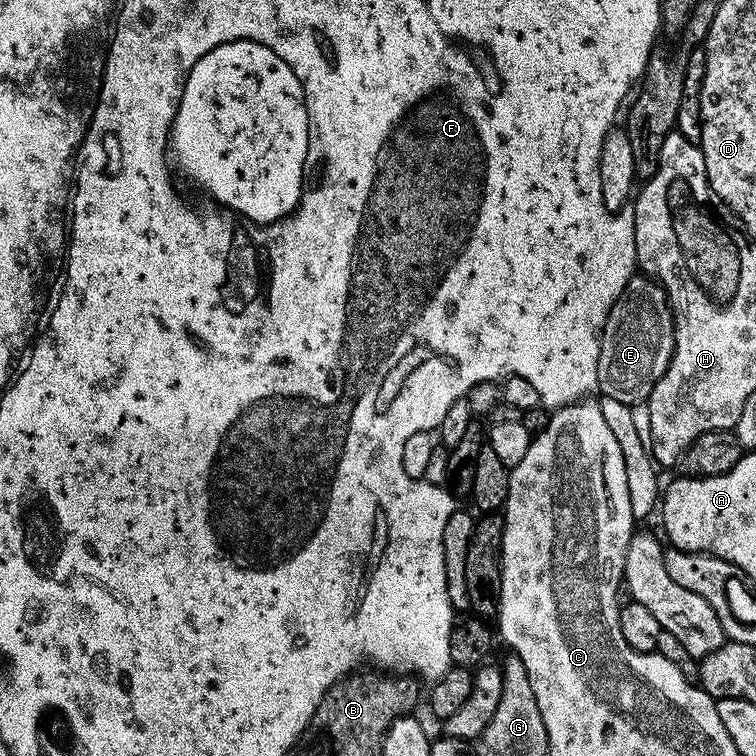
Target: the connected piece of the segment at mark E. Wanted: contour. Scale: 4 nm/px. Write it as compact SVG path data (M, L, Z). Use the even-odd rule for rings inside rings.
M634 274L626 290L616 299L614 306L608 310L604 326L600 333L600 357L598 358L598 388L603 395L618 398L618 402L640 406L647 401L658 378L666 374L666 366L674 354L674 322L672 307L668 304L668 295L659 280L648 274Z

